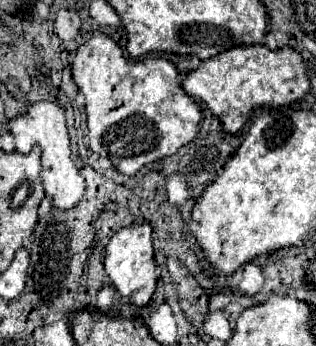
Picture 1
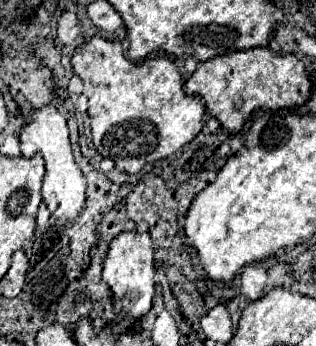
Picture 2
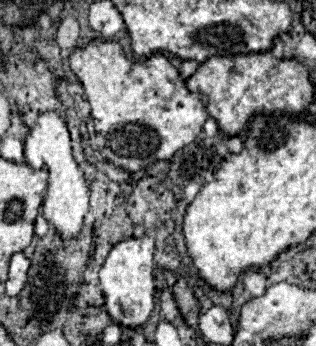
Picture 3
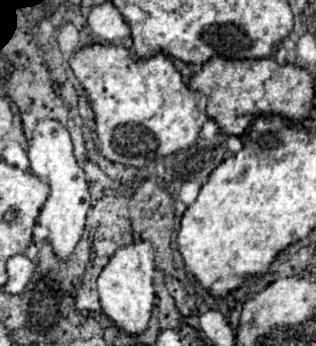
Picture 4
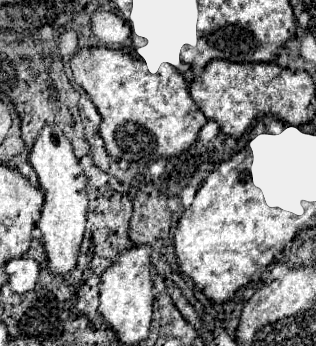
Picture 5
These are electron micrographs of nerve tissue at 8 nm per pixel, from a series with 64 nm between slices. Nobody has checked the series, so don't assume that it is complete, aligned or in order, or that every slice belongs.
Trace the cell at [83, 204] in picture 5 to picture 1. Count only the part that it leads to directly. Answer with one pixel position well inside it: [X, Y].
[43, 123]

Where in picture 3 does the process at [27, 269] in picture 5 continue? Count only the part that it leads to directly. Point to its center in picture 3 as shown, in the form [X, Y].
[20, 264]

